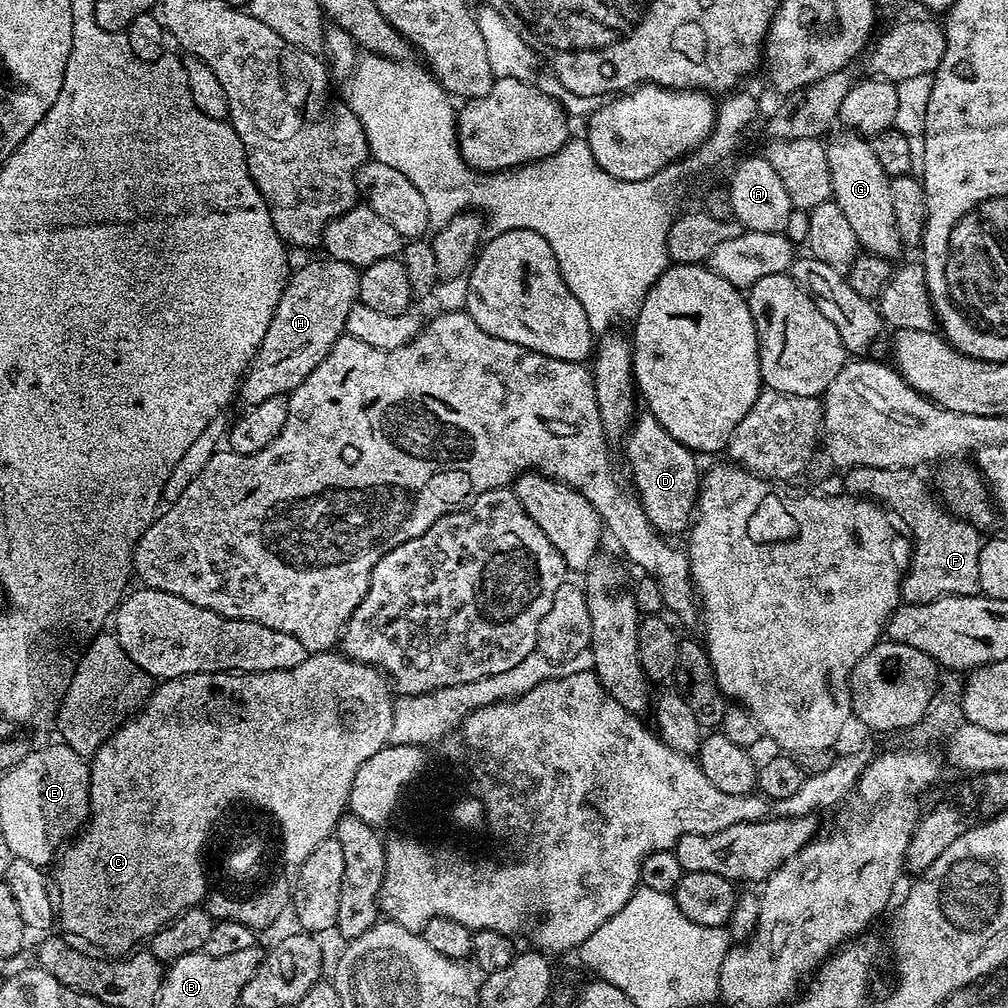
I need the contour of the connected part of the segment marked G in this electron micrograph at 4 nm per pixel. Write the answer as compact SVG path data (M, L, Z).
M841 131L841 136L836 136L824 150L824 159L828 162L828 177L832 183L832 200L846 216L846 222L850 224L850 230L854 230L856 243L865 253L873 256L893 258L902 249L902 241L896 229L894 210L890 206L890 190L888 189L890 178L878 166L878 158L874 158L874 150L871 143L865 137L851 131Z

